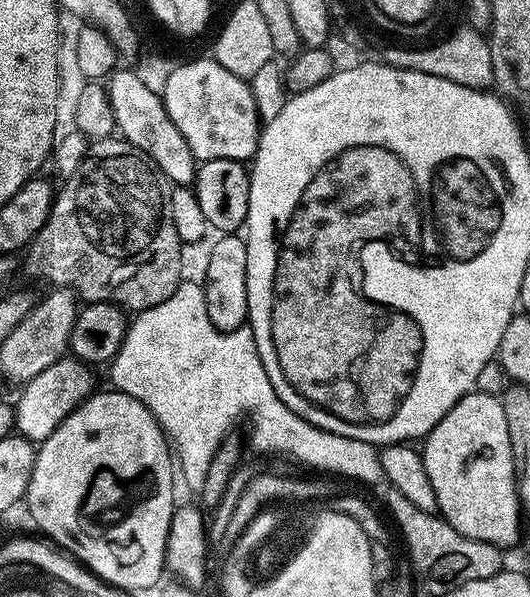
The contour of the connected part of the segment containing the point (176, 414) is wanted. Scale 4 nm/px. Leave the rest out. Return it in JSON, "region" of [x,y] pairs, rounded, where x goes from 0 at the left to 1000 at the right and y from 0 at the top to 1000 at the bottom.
{"region":[[[342,471],[336,484],[313,503],[306,503],[306,509],[291,509],[291,516],[275,516],[262,521],[243,538],[242,554],[230,570],[226,586],[208,608],[211,618],[209,645],[221,653],[228,653],[232,660],[253,663],[253,670],[260,670],[268,677],[279,680],[279,688],[294,698],[294,707],[306,719],[321,742],[323,752],[328,755],[330,772],[336,776],[336,794],[347,799],[347,807],[364,824],[375,824],[383,817],[383,801],[389,797],[391,786],[396,784],[398,767],[411,757],[413,747],[423,734],[428,734],[445,719],[443,714],[458,704],[460,693],[468,698],[468,707],[475,712],[475,747],[491,760],[545,760],[558,774],[568,774],[574,781],[591,781],[591,789],[609,791],[619,797],[632,797],[636,802],[666,801],[672,807],[717,807],[725,799],[721,791],[721,777],[717,776],[717,754],[708,747],[700,747],[691,737],[660,737],[660,730],[638,730],[630,724],[615,724],[608,717],[600,717],[592,710],[585,710],[577,704],[570,704],[570,697],[562,697],[562,690],[555,690],[547,683],[540,683],[540,677],[517,657],[517,643],[509,643],[509,630],[502,630],[502,616],[494,616],[494,603],[487,596],[487,583],[483,571],[475,561],[474,546],[462,543],[451,546],[447,553],[408,553],[404,543],[396,543],[396,529],[389,523],[389,509],[385,508],[385,481],[375,471],[355,472]]]}

